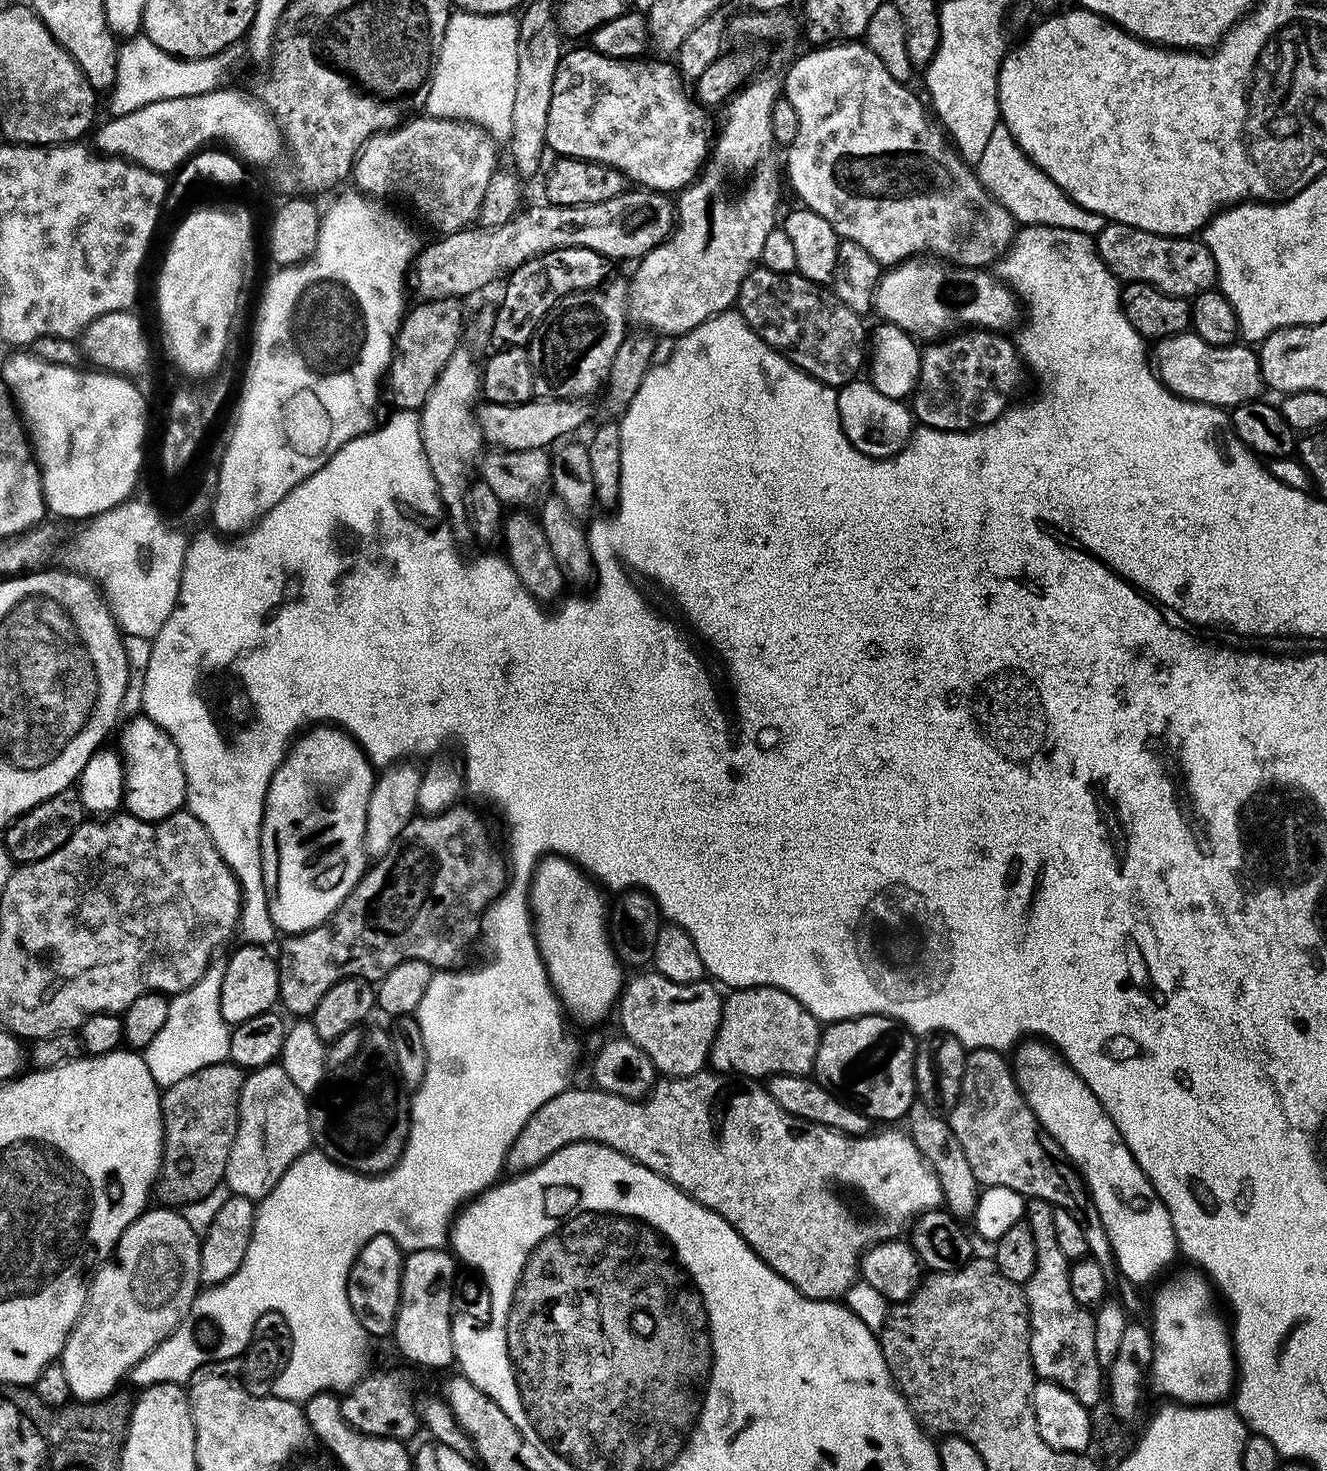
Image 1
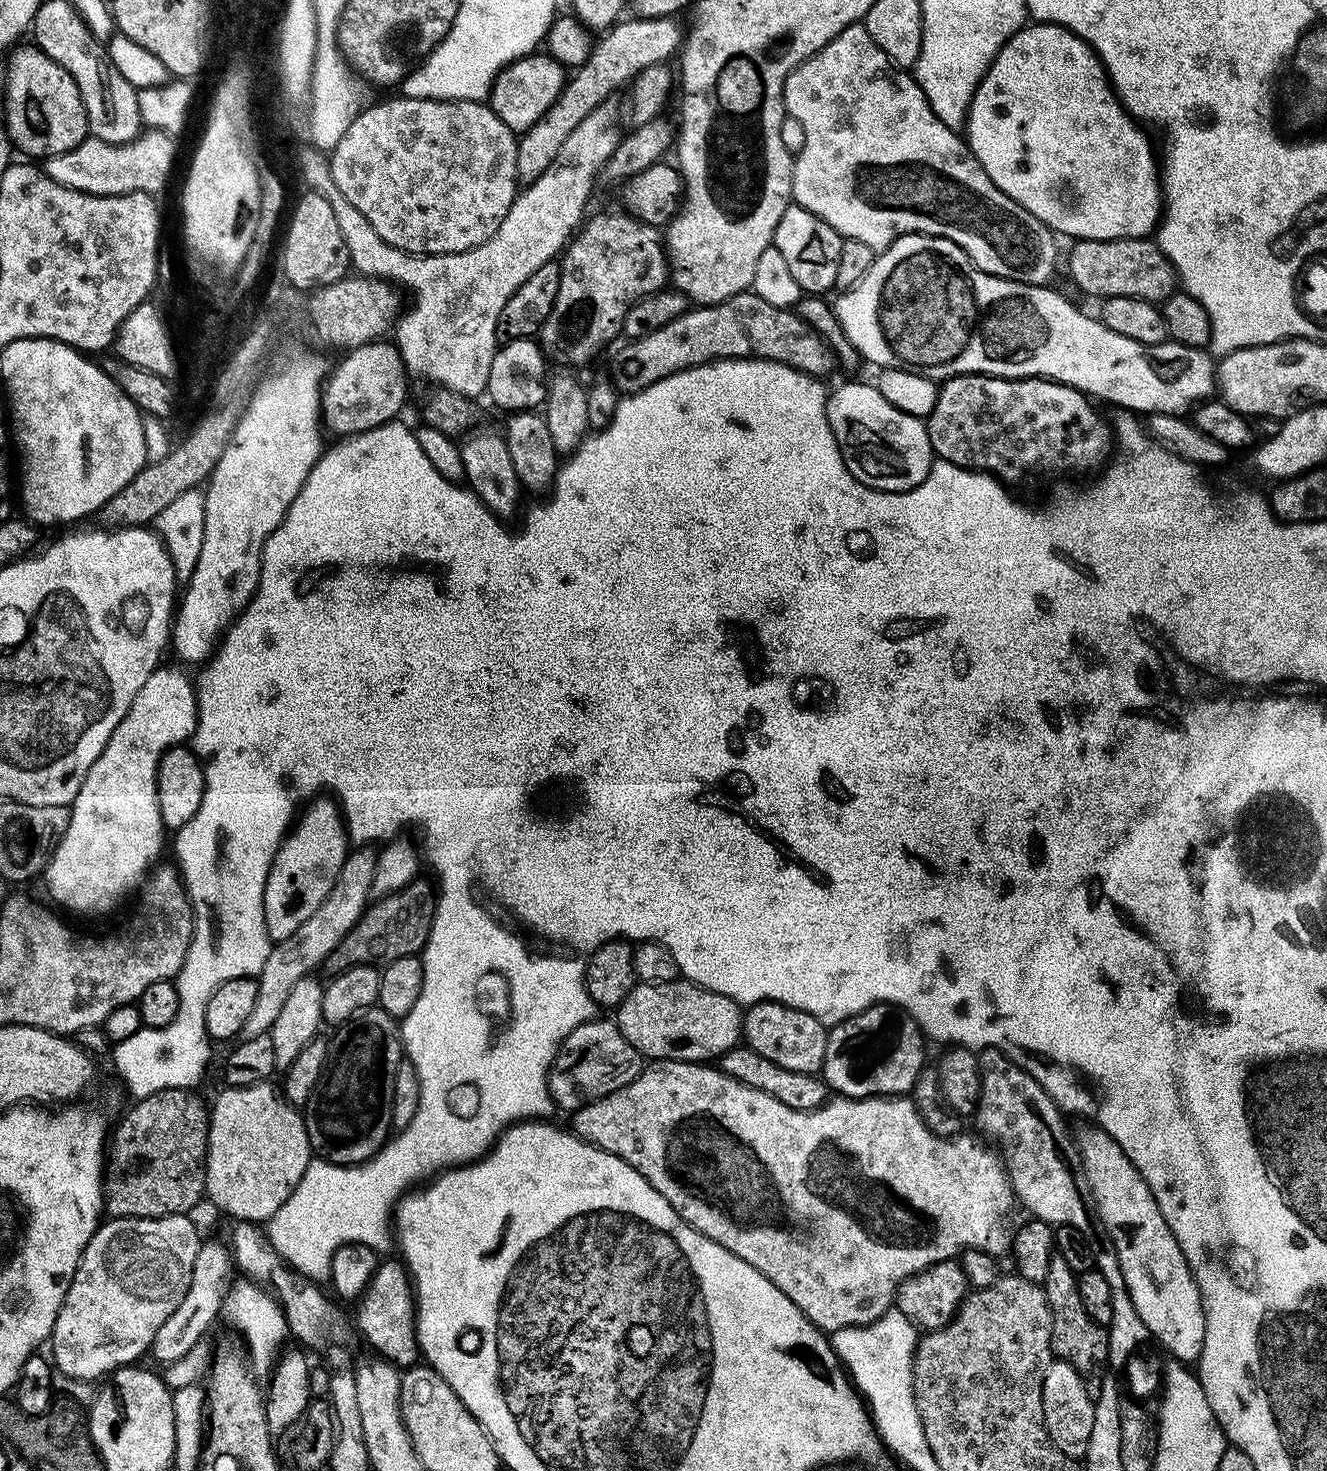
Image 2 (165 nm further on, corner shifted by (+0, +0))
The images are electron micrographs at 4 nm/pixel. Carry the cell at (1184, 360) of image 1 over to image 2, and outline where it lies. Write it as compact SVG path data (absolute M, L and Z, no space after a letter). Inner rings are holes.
M911 232L909 236L899 236L890 247L883 249L877 255L876 260L870 266L870 270L866 270L866 274L853 288L841 291L839 295L840 297L834 300L834 309L846 338L855 346L865 361L869 360L870 363L877 364L877 369L880 370L899 368L904 365L909 369L919 370L921 373L931 374L936 378L947 378L959 374L1003 376L1005 378L1038 376L1048 380L1057 380L1059 384L1069 384L1072 388L1078 389L1079 392L1083 392L1089 397L1097 398L1096 396L1098 396L1102 400L1122 404L1126 407L1123 409L1134 414L1141 414L1140 412L1144 412L1143 414L1153 412L1184 414L1193 406L1207 401L1217 391L1216 364L1213 357L1205 349L1179 344L1178 341L1171 338L1163 340L1161 344L1134 342L1134 338L1126 338L1115 330L1110 330L1110 326L1106 326L1095 315L1087 316L1082 309L1075 308L1062 293L1055 292L1052 286L1027 284L1017 280L1007 280L994 274L986 274L981 268L977 268L972 263L972 259L957 244L941 236L929 236L923 232Z

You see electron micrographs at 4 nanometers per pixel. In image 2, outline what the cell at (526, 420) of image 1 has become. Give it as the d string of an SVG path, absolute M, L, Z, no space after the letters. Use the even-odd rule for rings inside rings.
M751 290L739 292L717 304L702 304L689 307L687 312L678 314L674 322L666 322L666 326L658 326L658 330L643 332L642 335L629 339L612 356L612 373L610 379L620 394L640 392L646 386L666 378L670 374L678 374L687 368L697 368L710 364L713 360L774 360L807 376L827 377L827 372L834 368L834 357L827 341L823 339L792 308L775 308L766 302L766 298L758 298Z

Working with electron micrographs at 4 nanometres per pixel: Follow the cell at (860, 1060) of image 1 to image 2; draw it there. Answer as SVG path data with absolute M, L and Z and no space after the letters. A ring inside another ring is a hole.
M874 1004L840 1024L831 1025L826 1042L822 1079L833 1093L853 1100L869 1098L900 1098L911 1093L918 1074L926 1067L924 1060L925 1033L902 1008L891 1004Z

